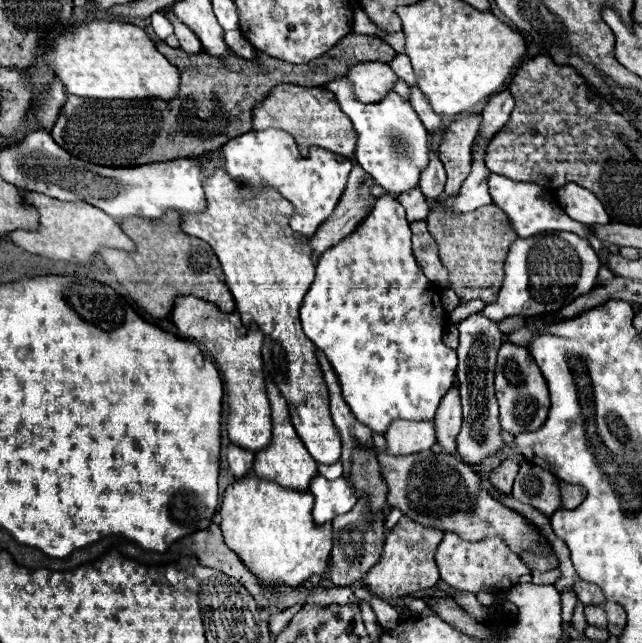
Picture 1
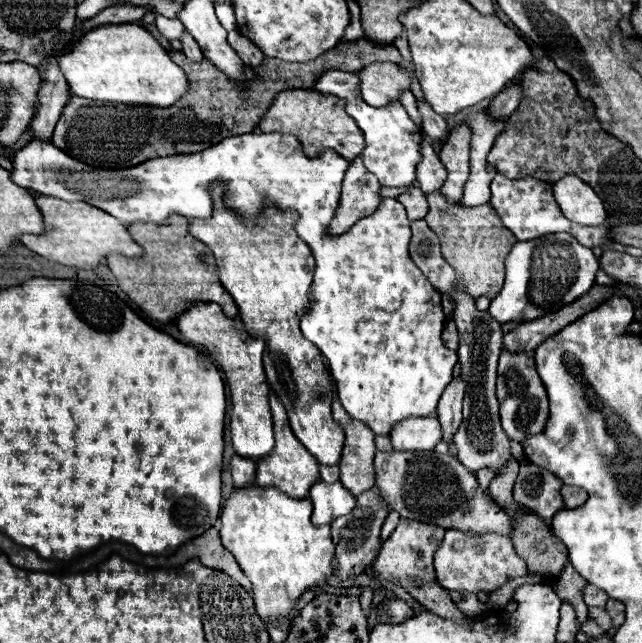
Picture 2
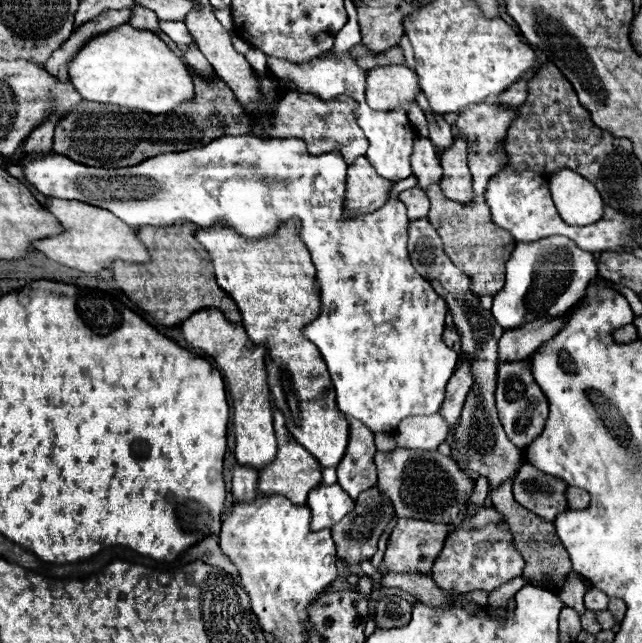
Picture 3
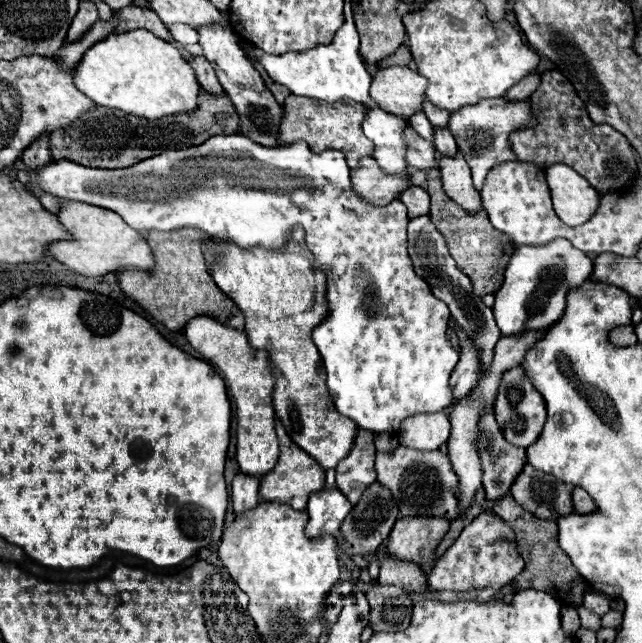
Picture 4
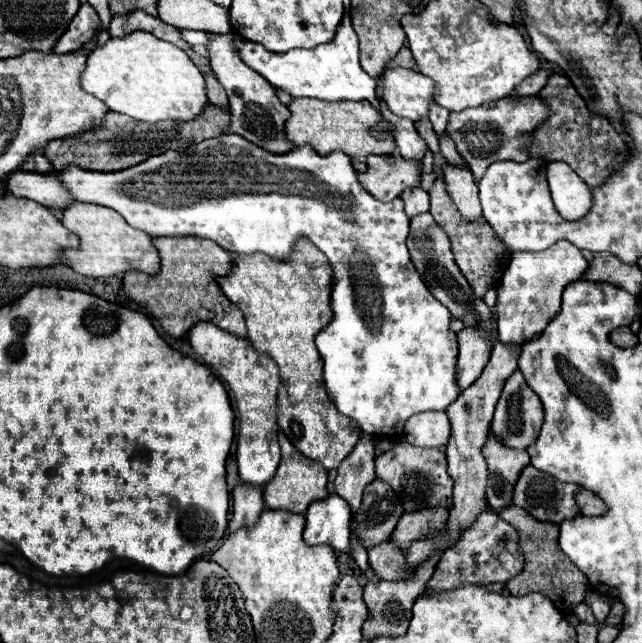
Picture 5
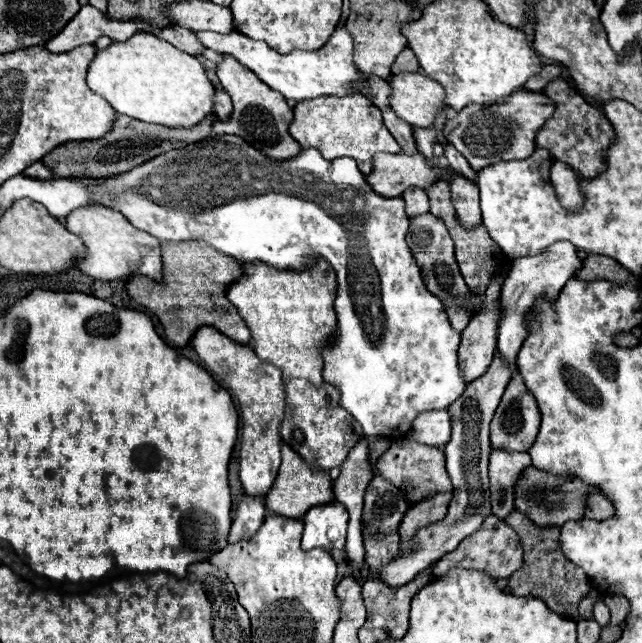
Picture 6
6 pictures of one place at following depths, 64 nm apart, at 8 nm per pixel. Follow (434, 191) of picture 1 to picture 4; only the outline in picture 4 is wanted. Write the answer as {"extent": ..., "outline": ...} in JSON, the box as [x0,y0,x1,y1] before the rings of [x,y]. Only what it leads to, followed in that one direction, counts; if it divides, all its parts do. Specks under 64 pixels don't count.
{"extent":[404,122,436,170],"outline":[[[406,122],[406,128],[404,128],[404,142],[406,142],[406,162],[408,162],[408,166],[412,166],[416,170],[432,170],[432,168],[436,168],[432,142],[420,138],[412,130],[410,122]]]}

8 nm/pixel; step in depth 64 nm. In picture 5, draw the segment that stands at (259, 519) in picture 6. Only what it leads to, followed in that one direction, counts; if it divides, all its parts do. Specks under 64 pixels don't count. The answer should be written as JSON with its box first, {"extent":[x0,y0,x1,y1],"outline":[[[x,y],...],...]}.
{"extent":[228,482,264,534],"outline":[[[240,482],[232,492],[232,500],[234,510],[232,520],[228,524],[228,534],[234,534],[240,528],[252,528],[264,510],[262,490],[256,490],[254,486],[244,486]]]}

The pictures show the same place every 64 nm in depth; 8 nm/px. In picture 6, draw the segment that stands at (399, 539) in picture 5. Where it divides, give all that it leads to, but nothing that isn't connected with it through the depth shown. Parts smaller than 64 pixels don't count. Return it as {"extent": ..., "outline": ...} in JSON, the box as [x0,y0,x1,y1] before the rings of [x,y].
{"extent":[398,492,452,538],"outline":[[[444,492],[444,494],[434,494],[434,496],[426,498],[424,502],[418,502],[404,516],[404,520],[398,528],[400,536],[410,538],[410,534],[414,534],[420,526],[428,526],[428,524],[438,522],[440,518],[444,518],[450,500],[452,500],[452,492]]]}

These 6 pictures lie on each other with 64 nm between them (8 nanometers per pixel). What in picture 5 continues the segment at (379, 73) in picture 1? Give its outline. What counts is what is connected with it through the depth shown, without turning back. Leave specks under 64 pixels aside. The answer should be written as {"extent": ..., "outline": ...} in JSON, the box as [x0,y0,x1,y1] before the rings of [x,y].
{"extent":[378,70,436,122],"outline":[[[386,70],[380,78],[378,78],[378,86],[382,88],[382,98],[388,104],[388,108],[400,116],[400,118],[408,118],[412,122],[418,122],[422,118],[428,118],[430,106],[434,104],[434,88],[436,84],[432,82],[432,78],[414,72],[414,70]]]}

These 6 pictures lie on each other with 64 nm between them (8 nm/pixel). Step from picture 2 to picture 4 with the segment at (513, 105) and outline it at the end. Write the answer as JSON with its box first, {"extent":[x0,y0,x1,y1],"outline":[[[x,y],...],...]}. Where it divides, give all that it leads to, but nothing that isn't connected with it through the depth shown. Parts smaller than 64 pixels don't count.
{"extent":[504,74,540,102],"outline":[[[530,74],[528,78],[520,80],[516,86],[512,86],[512,90],[508,90],[508,94],[504,94],[506,100],[514,102],[514,100],[526,100],[532,96],[532,92],[540,86],[540,74]]]}

